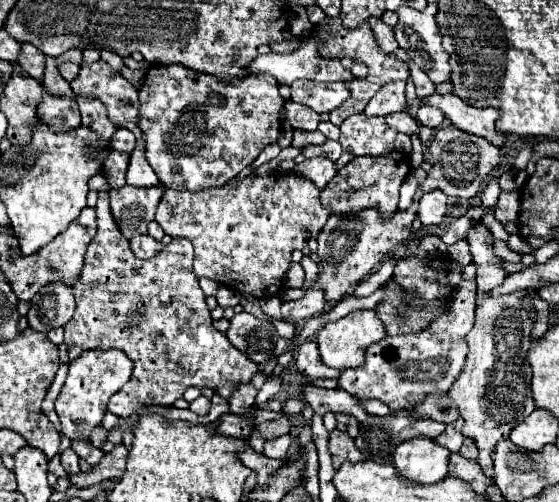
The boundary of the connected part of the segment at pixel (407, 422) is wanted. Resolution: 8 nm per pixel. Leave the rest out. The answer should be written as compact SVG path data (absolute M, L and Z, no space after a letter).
M391 412L387 416L369 416L367 422L359 424L359 436L355 438L355 446L363 452L363 456L367 460L391 464L393 452L401 442L411 440L415 436L433 438L433 436L439 436L443 430L445 430L443 422L435 422L435 420L429 420L429 418L423 418L423 416L417 416L417 414L409 414L409 412Z

